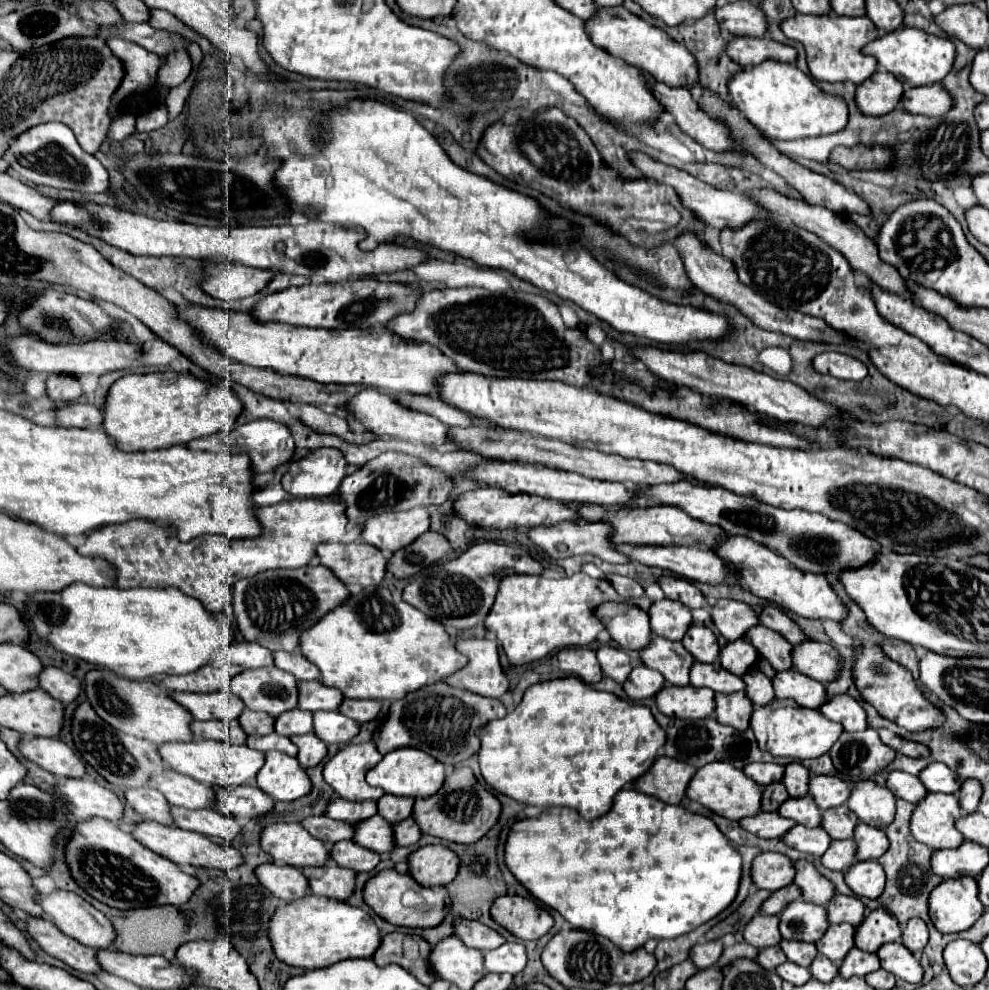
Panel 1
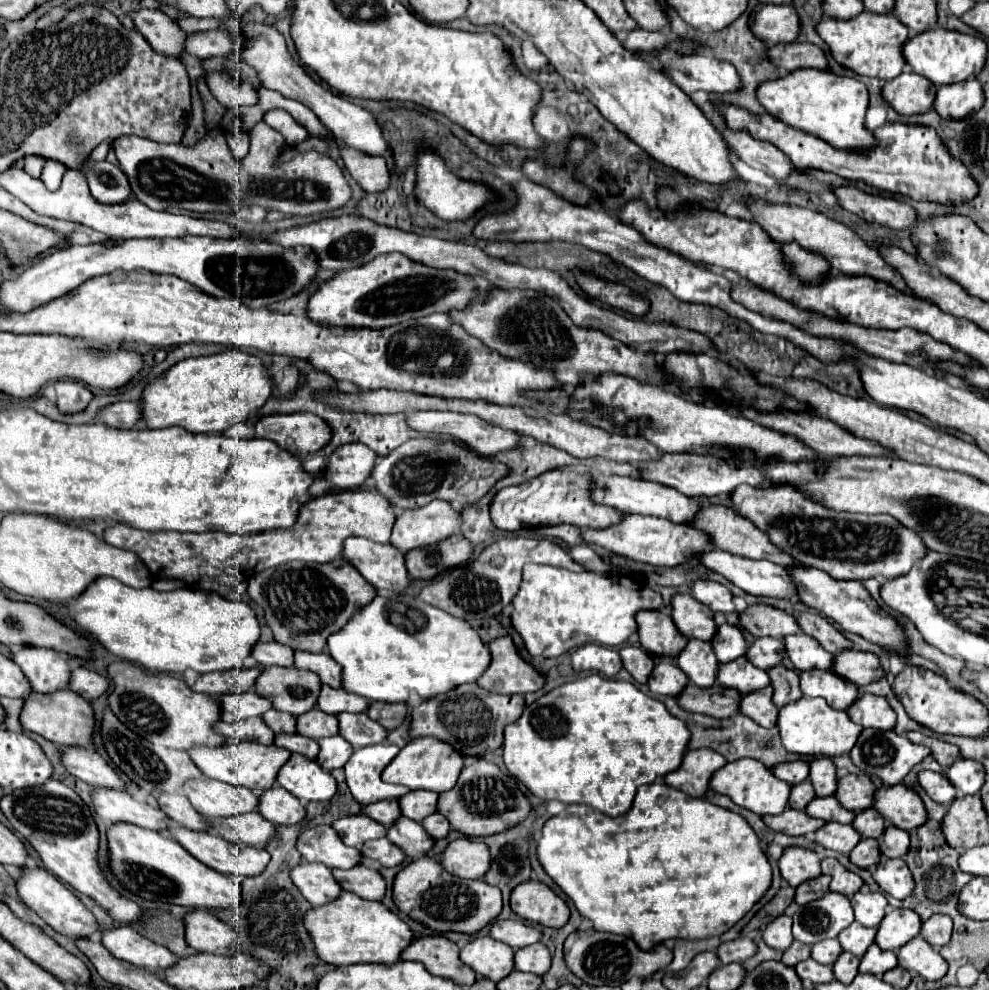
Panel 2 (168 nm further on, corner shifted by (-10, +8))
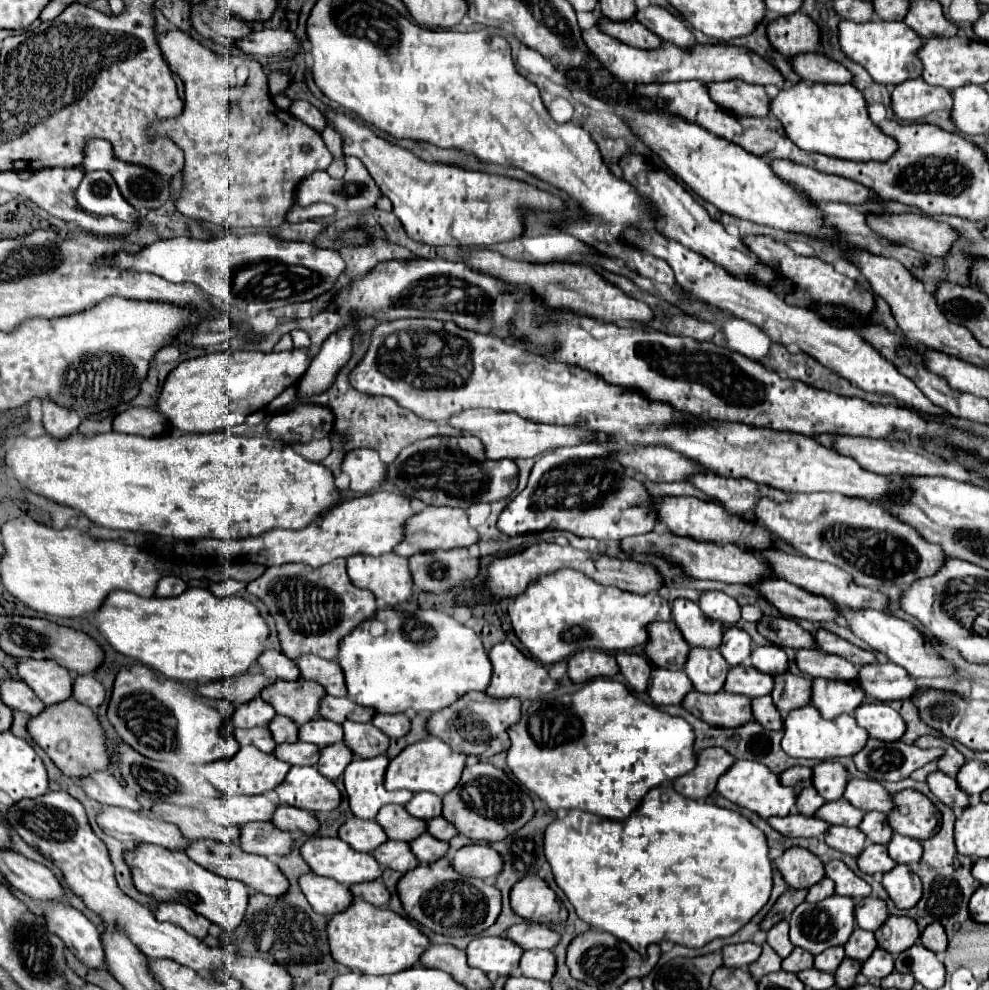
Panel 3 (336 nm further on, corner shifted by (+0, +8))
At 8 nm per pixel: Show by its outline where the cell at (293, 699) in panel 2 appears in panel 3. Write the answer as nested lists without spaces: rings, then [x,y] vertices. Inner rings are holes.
[[[298,678],[294,682],[274,680],[260,692],[260,698],[276,710],[276,714],[292,718],[296,724],[304,724],[318,716],[318,700],[324,696],[324,688],[318,682]]]

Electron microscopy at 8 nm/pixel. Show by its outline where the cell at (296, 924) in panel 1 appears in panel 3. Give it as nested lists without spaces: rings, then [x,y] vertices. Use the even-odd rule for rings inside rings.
[[[354,900],[346,910],[336,912],[328,920],[328,946],[338,964],[362,974],[394,974],[414,966],[430,940],[400,914],[378,908],[368,902]]]

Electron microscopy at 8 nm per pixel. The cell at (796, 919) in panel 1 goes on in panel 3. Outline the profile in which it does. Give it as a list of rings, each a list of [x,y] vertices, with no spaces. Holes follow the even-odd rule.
[[[832,894],[832,898],[824,898],[818,904],[802,902],[788,916],[788,924],[790,924],[790,942],[794,946],[800,946],[800,948],[808,950],[810,954],[820,954],[830,946],[846,944],[846,940],[852,934],[854,924],[856,924],[854,922],[854,902],[852,902],[852,898],[836,896],[836,894]]]

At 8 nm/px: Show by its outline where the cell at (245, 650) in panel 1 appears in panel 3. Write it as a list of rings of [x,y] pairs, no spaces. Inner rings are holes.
[[[264,650],[256,662],[266,674],[274,674],[274,678],[280,678],[280,680],[300,678],[300,670],[298,670],[296,662],[286,658],[278,650]]]

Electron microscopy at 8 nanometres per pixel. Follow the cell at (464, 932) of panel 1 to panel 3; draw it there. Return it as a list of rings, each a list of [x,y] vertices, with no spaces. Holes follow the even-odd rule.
[[[522,922],[514,924],[506,930],[504,934],[508,940],[516,942],[522,946],[522,950],[530,948],[554,948],[560,940],[560,936],[550,930],[546,924],[536,924],[536,922]]]

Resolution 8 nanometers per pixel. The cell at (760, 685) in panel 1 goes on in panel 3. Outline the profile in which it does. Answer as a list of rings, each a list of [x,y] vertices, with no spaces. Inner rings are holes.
[[[784,672],[774,676],[774,690],[770,696],[780,714],[786,716],[790,710],[806,706],[810,702],[810,686],[812,686],[810,678]]]

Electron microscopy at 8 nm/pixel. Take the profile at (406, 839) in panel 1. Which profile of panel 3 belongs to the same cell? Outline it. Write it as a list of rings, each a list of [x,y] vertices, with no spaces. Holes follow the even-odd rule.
[[[436,816],[436,818],[428,820],[428,834],[432,834],[434,838],[446,842],[452,836],[456,836],[456,828],[448,820],[444,820],[442,816]]]

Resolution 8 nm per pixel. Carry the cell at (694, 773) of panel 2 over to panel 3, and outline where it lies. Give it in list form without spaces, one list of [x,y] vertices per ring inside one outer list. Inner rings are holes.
[[[708,748],[696,754],[696,768],[688,774],[672,780],[672,788],[686,798],[702,800],[714,792],[718,776],[722,776],[734,758],[724,748]]]

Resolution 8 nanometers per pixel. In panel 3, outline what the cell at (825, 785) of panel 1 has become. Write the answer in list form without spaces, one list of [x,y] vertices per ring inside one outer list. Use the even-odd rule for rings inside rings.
[[[852,778],[844,790],[844,798],[852,806],[864,812],[870,812],[870,810],[890,812],[892,810],[890,794],[880,786],[880,782],[870,780],[870,778]]]

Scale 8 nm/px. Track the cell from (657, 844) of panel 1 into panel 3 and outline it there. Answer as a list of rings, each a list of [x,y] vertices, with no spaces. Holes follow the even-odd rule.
[[[662,784],[662,786],[652,788],[642,798],[642,804],[622,822],[606,820],[602,816],[582,812],[582,810],[570,810],[564,818],[556,818],[548,826],[548,830],[544,832],[544,856],[546,856],[546,860],[552,868],[556,884],[564,890],[564,894],[572,902],[578,918],[584,920],[586,924],[590,924],[596,930],[610,932],[616,938],[628,942],[640,954],[644,954],[644,950],[650,944],[658,944],[662,940],[670,940],[674,944],[682,944],[682,946],[688,946],[688,948],[700,948],[700,946],[708,944],[714,938],[732,936],[768,902],[770,890],[772,890],[772,864],[768,860],[768,846],[766,846],[764,834],[748,818],[744,818],[742,814],[738,814],[734,810],[714,806],[714,804],[698,802],[698,800],[686,800],[686,798],[682,798],[682,794],[674,792],[670,784]]]

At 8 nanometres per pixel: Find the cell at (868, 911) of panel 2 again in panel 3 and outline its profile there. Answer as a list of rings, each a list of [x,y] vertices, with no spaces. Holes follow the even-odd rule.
[[[864,898],[862,904],[856,908],[856,926],[860,926],[862,930],[878,930],[884,920],[888,918],[888,908],[886,902],[880,898]]]

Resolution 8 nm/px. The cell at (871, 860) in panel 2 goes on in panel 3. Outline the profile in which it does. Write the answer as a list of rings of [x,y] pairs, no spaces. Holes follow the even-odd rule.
[[[868,842],[868,846],[858,854],[856,862],[858,862],[858,868],[866,874],[884,874],[892,870],[892,866],[896,866],[896,862],[888,856],[886,846],[872,844],[872,842]]]

